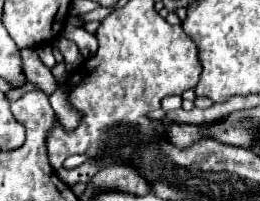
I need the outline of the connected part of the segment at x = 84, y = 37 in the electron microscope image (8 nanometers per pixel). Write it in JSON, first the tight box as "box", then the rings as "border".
{"box":[61,25,97,57],"border":[[[65,25],[63,31],[61,31],[61,35],[67,37],[67,39],[71,39],[71,41],[75,41],[77,47],[79,47],[79,51],[83,53],[83,57],[91,57],[91,55],[95,55],[95,51],[97,51],[97,39],[95,39],[93,33],[85,31],[83,27]]]}

